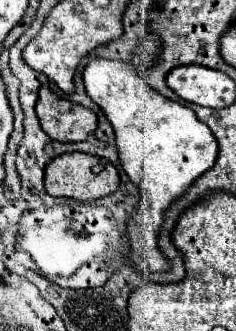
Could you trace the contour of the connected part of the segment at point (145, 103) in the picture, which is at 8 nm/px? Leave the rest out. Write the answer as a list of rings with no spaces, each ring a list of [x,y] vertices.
[[[93,59],[83,71],[83,83],[87,95],[103,109],[113,125],[121,167],[141,193],[139,207],[127,219],[127,235],[133,249],[131,261],[145,273],[159,273],[169,267],[157,247],[157,229],[163,213],[199,175],[213,167],[219,153],[217,139],[211,129],[197,119],[193,109],[161,97],[129,63]]]

